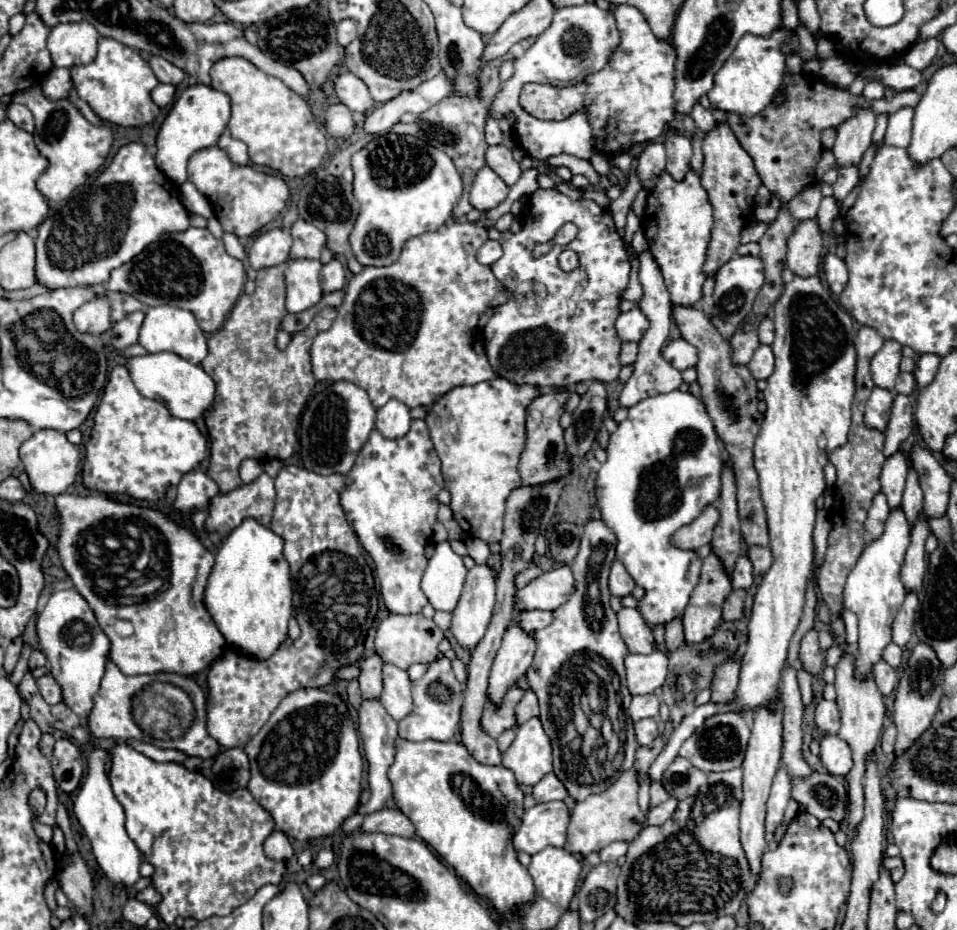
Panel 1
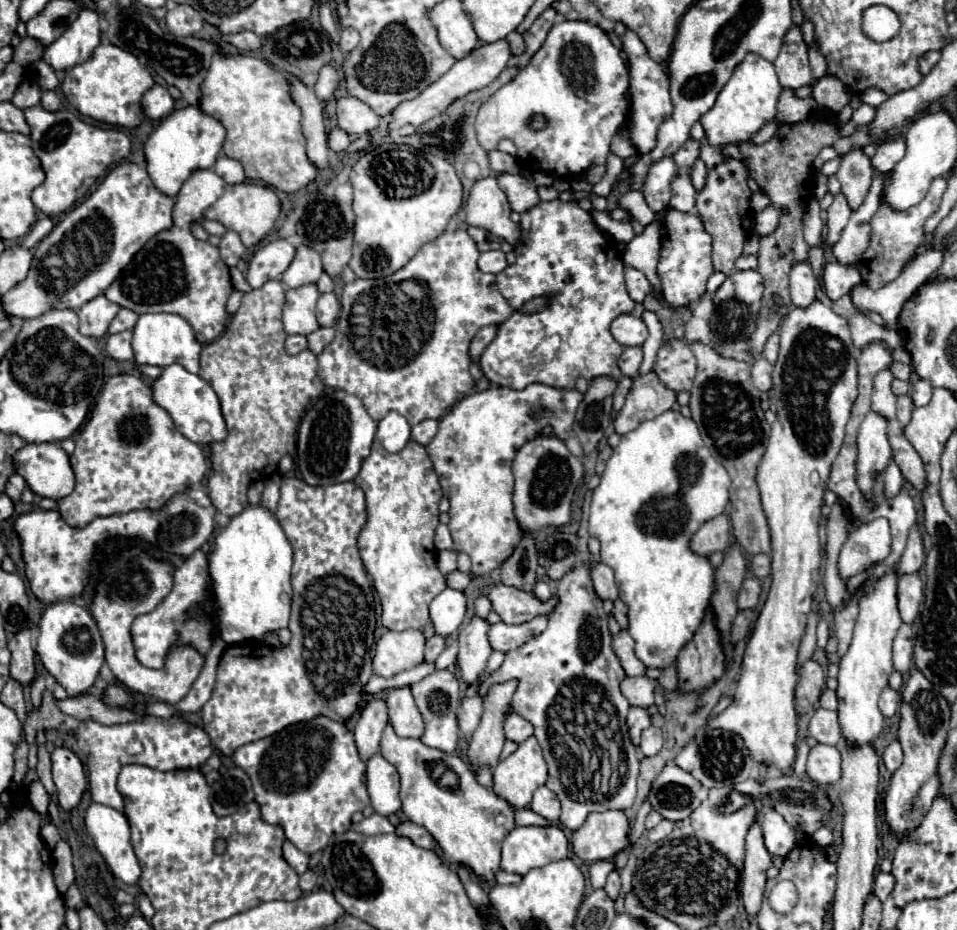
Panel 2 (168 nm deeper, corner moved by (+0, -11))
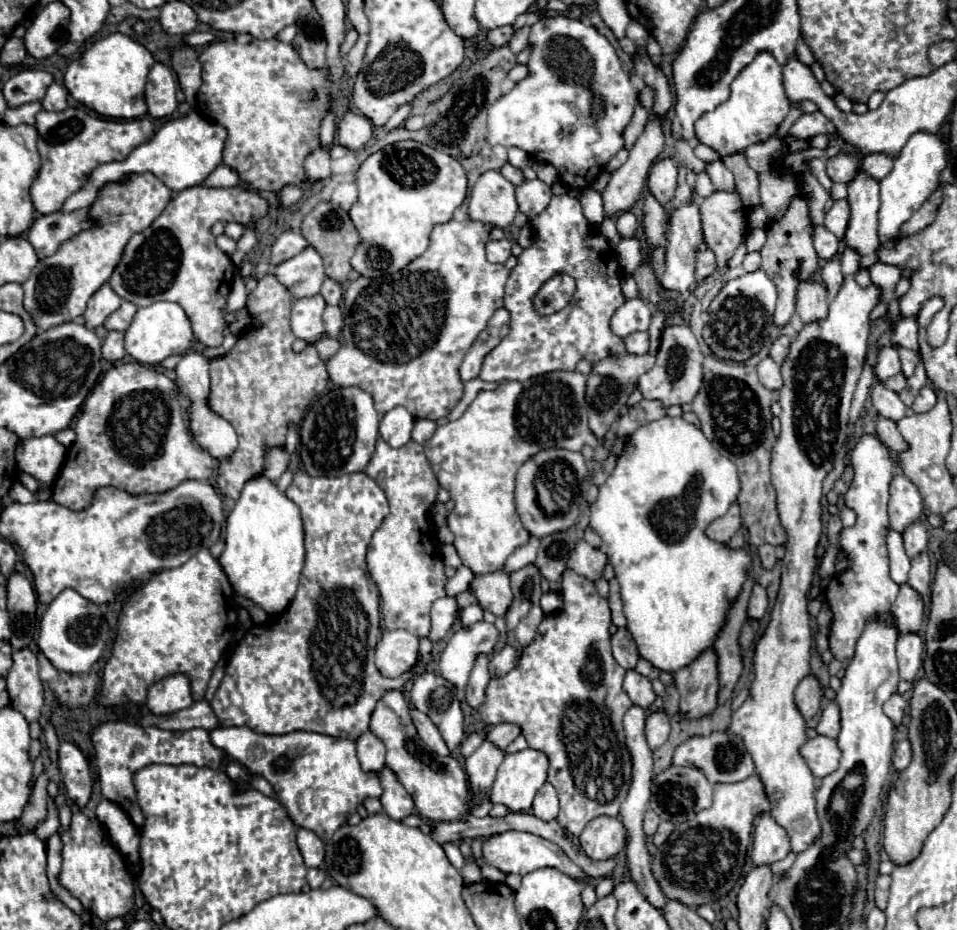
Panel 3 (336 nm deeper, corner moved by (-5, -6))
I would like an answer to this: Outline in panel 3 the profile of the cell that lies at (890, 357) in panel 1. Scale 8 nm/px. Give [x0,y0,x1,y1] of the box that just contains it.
[871,382,907,422]

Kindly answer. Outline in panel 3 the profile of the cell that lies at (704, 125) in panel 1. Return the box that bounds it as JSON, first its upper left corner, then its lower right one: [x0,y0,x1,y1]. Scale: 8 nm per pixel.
[707,160,735,188]

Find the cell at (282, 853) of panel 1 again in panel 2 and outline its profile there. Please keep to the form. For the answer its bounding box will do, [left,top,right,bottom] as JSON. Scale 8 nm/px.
[284,839,310,875]

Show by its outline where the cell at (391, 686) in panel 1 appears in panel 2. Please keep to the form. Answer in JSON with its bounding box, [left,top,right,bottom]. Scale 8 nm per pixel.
[388,687,424,737]

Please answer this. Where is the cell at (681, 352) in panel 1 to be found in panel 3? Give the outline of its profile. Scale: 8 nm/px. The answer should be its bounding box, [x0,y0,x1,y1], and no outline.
[639,324,703,406]

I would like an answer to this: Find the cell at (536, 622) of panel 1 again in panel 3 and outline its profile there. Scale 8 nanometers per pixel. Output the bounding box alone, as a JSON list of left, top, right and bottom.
[441,620,499,690]

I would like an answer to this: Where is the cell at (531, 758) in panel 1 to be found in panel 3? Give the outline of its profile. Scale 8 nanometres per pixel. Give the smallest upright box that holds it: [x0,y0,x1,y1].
[491,748,549,812]

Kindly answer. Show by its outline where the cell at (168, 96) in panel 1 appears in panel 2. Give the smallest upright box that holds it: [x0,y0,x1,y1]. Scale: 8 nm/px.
[142,83,174,119]

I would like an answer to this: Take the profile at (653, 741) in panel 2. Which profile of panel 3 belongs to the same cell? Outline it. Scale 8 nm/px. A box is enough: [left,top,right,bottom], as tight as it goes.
[645,712,671,750]

